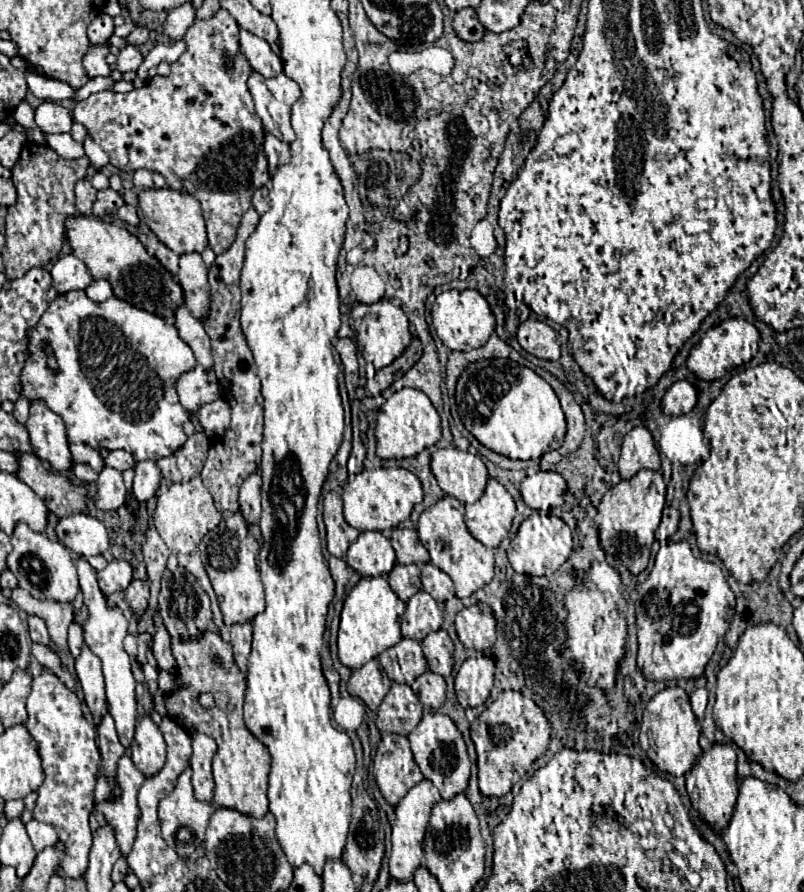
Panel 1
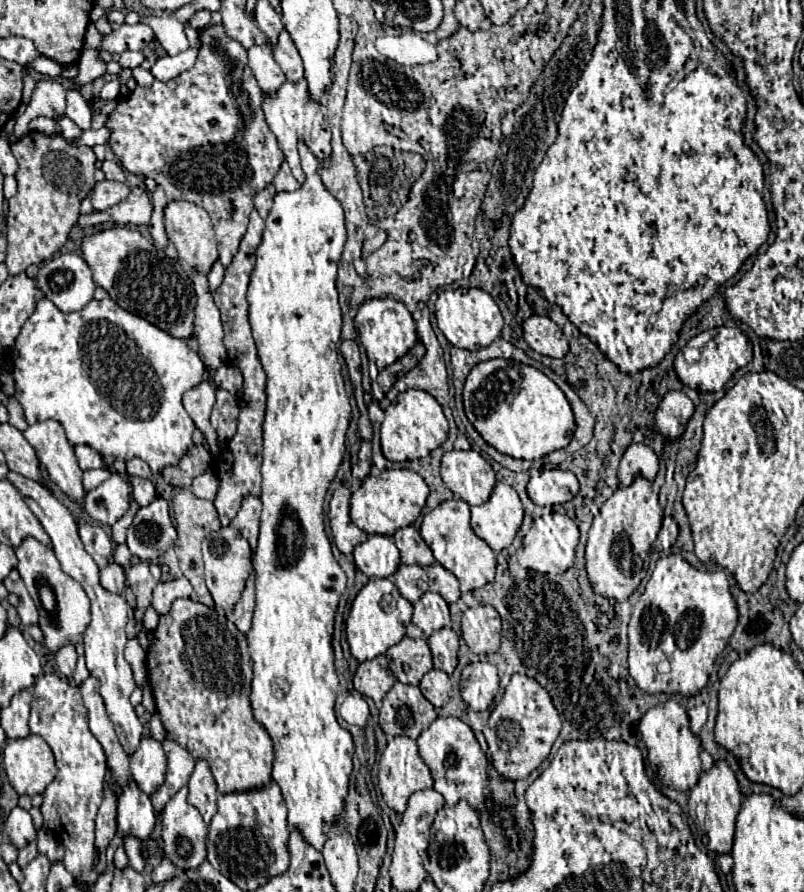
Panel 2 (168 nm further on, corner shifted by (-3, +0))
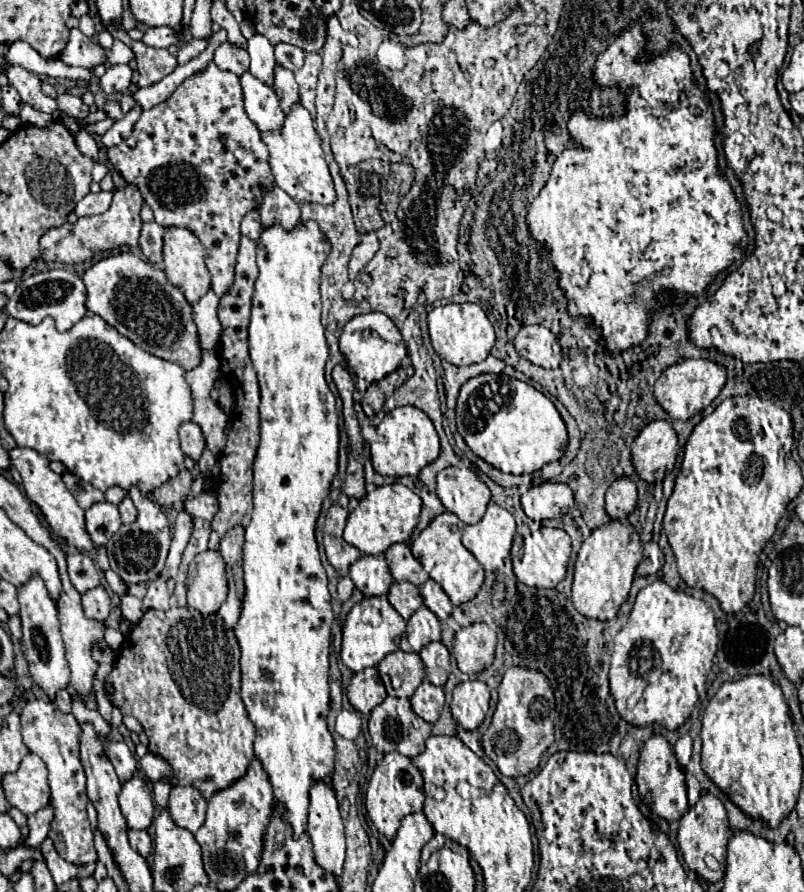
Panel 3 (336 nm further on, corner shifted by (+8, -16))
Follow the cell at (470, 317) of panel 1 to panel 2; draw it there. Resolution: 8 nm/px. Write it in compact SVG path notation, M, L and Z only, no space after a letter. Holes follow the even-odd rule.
M457 288L457 290L441 292L435 302L435 318L445 338L453 346L463 350L487 348L491 342L495 342L501 336L501 328L503 328L503 316L499 306L481 288Z

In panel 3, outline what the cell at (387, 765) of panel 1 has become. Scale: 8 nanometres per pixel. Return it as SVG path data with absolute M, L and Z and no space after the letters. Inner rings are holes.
M388 752L384 754L382 762L378 762L366 790L366 810L374 826L386 836L394 838L396 830L400 826L400 820L406 814L422 812L424 806L424 790L422 790L422 776L420 770L412 764L410 758L402 756L400 752Z

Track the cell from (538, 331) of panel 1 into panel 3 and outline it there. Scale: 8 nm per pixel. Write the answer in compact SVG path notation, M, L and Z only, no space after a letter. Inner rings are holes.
M522 326L514 338L516 352L540 368L558 368L562 360L558 338L544 326Z

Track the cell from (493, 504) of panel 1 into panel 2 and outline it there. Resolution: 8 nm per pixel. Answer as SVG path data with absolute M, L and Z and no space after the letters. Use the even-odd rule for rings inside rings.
M497 482L491 498L481 506L471 506L471 528L483 538L491 550L509 548L523 522L523 504L517 492Z

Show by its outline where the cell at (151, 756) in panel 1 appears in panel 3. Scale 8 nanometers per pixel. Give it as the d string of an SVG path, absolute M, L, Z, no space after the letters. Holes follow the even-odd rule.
M134 774L122 784L118 800L130 828L146 830L150 826L154 816L154 800L148 782L140 774Z

